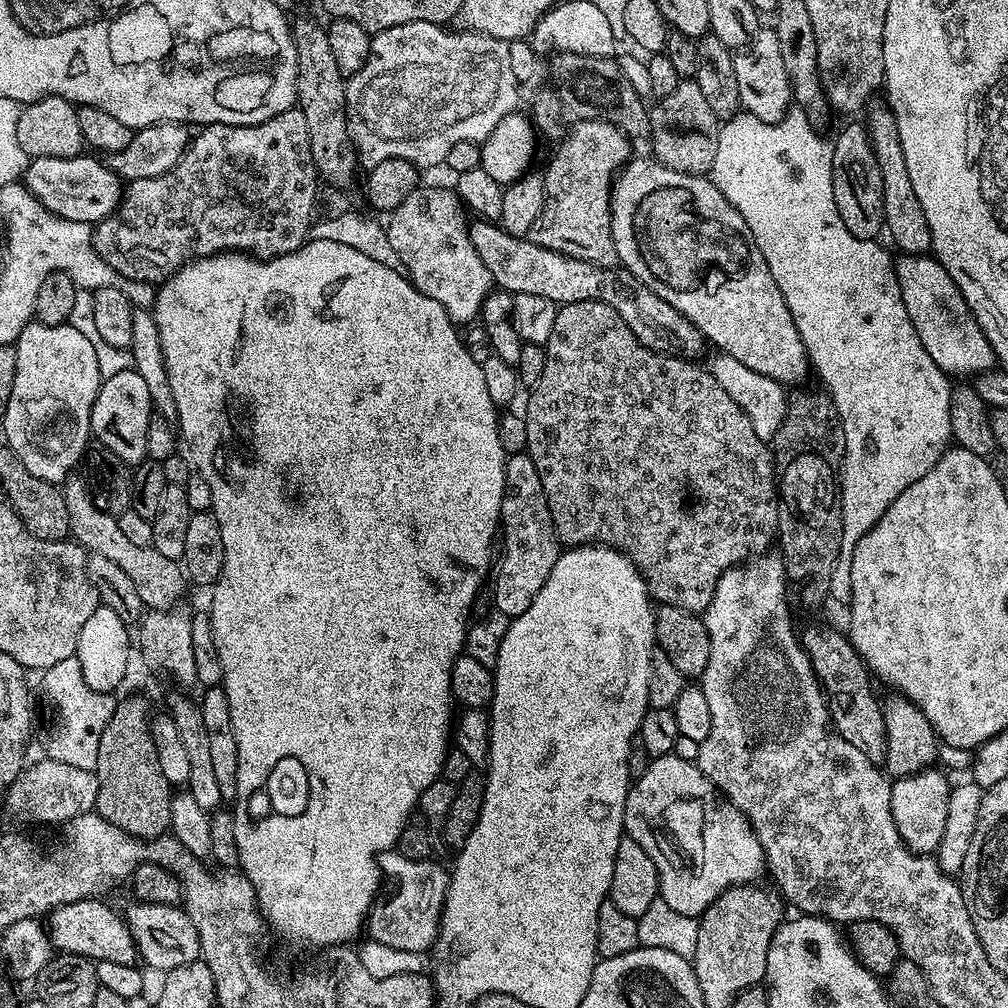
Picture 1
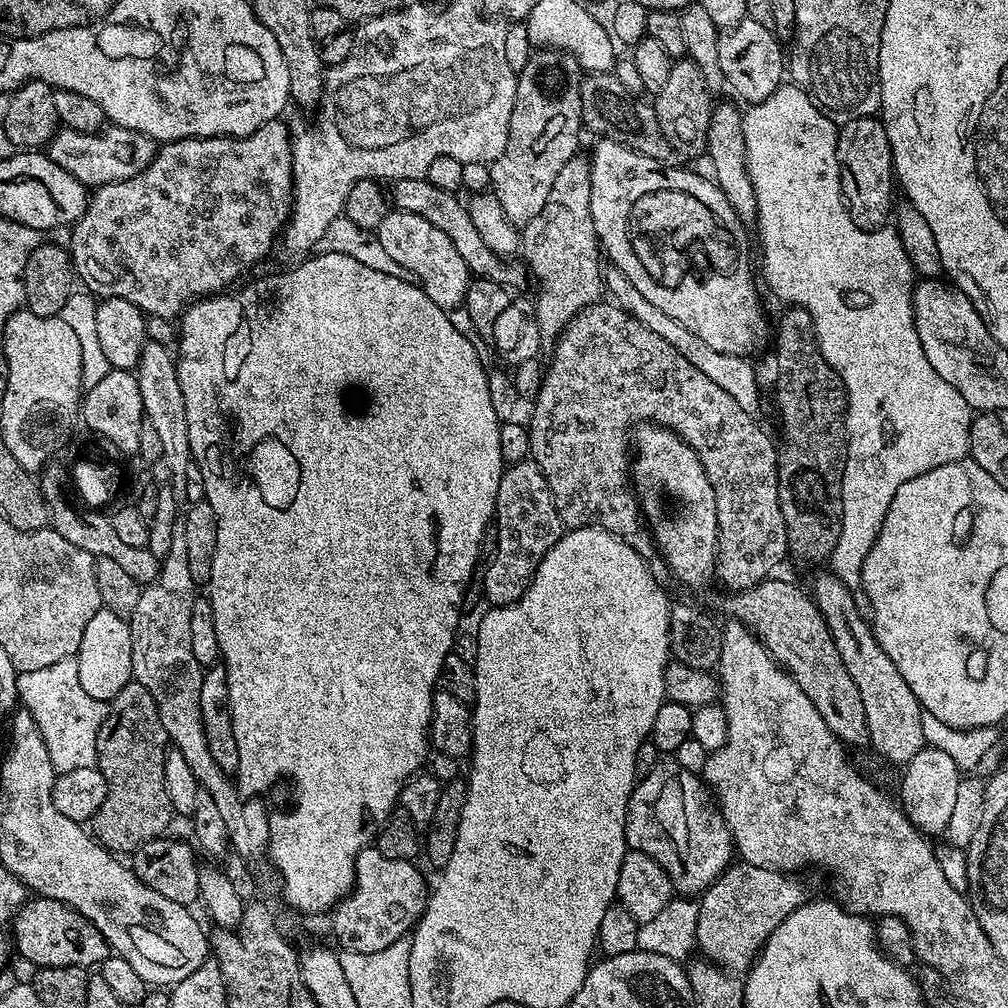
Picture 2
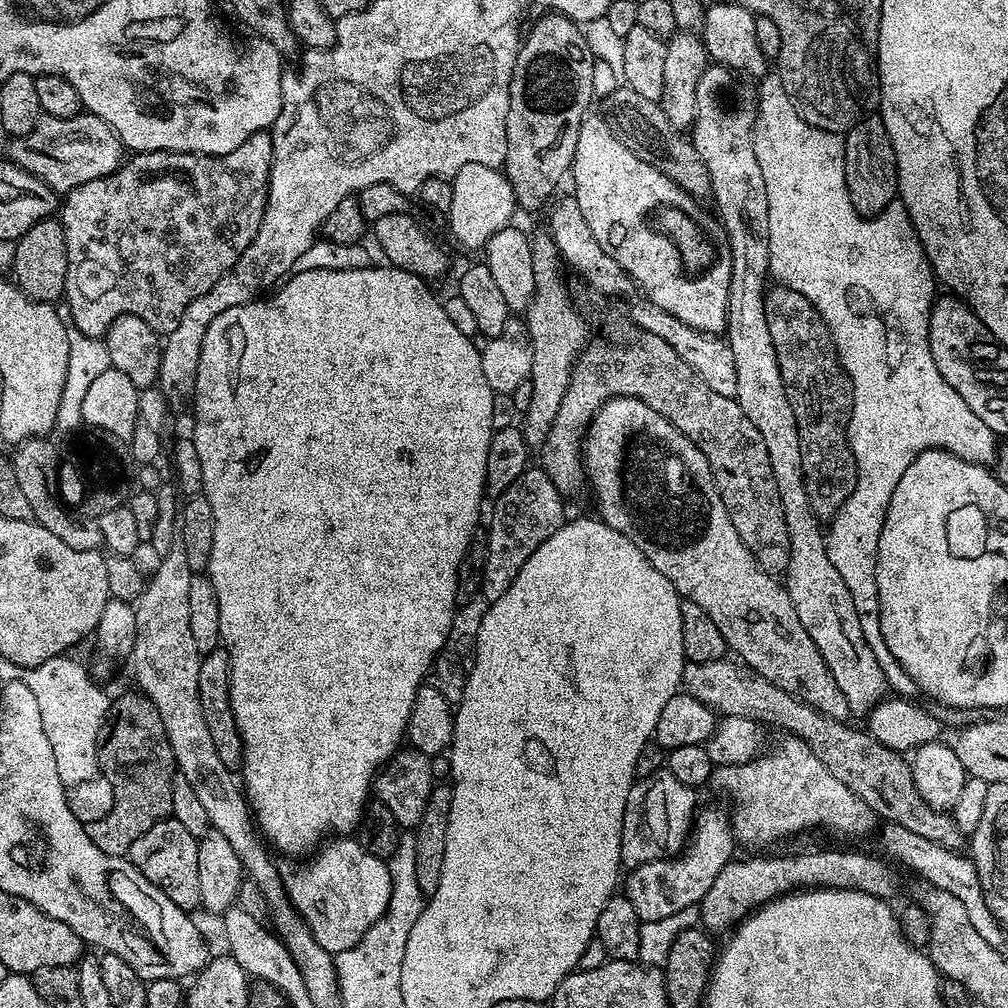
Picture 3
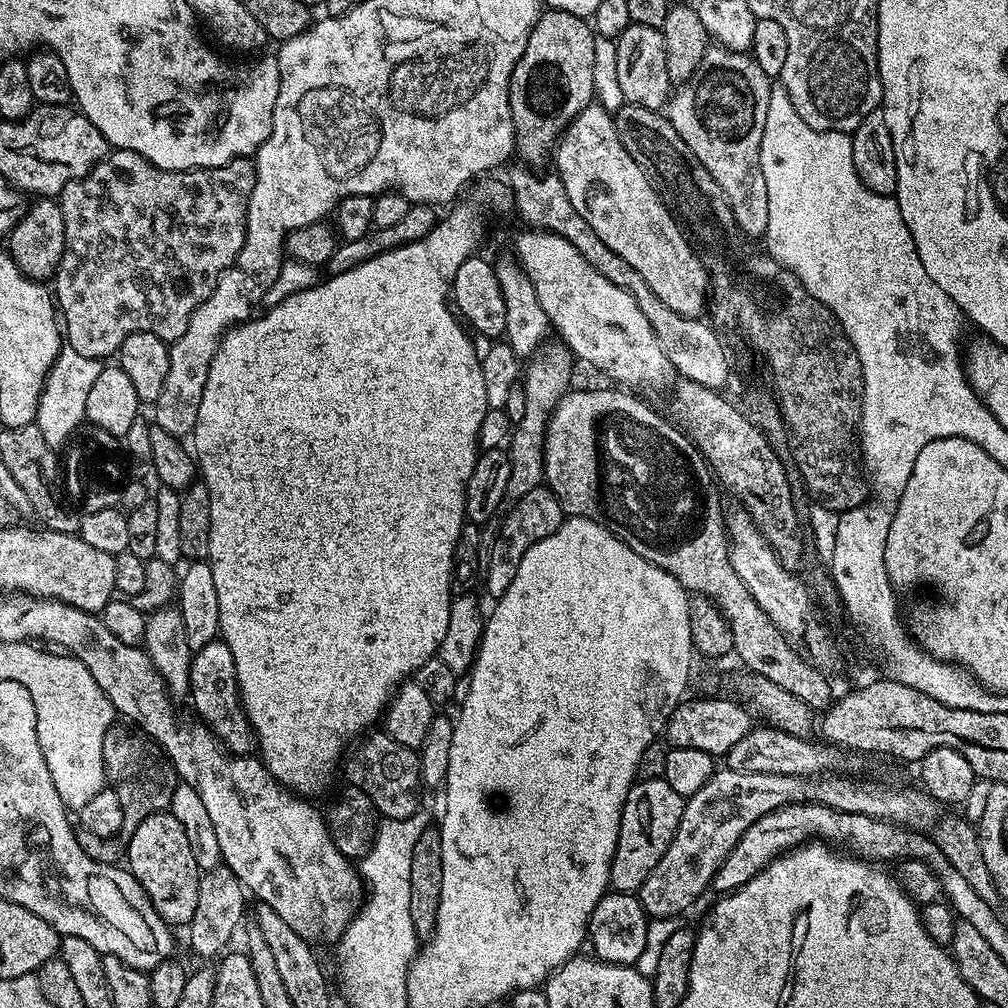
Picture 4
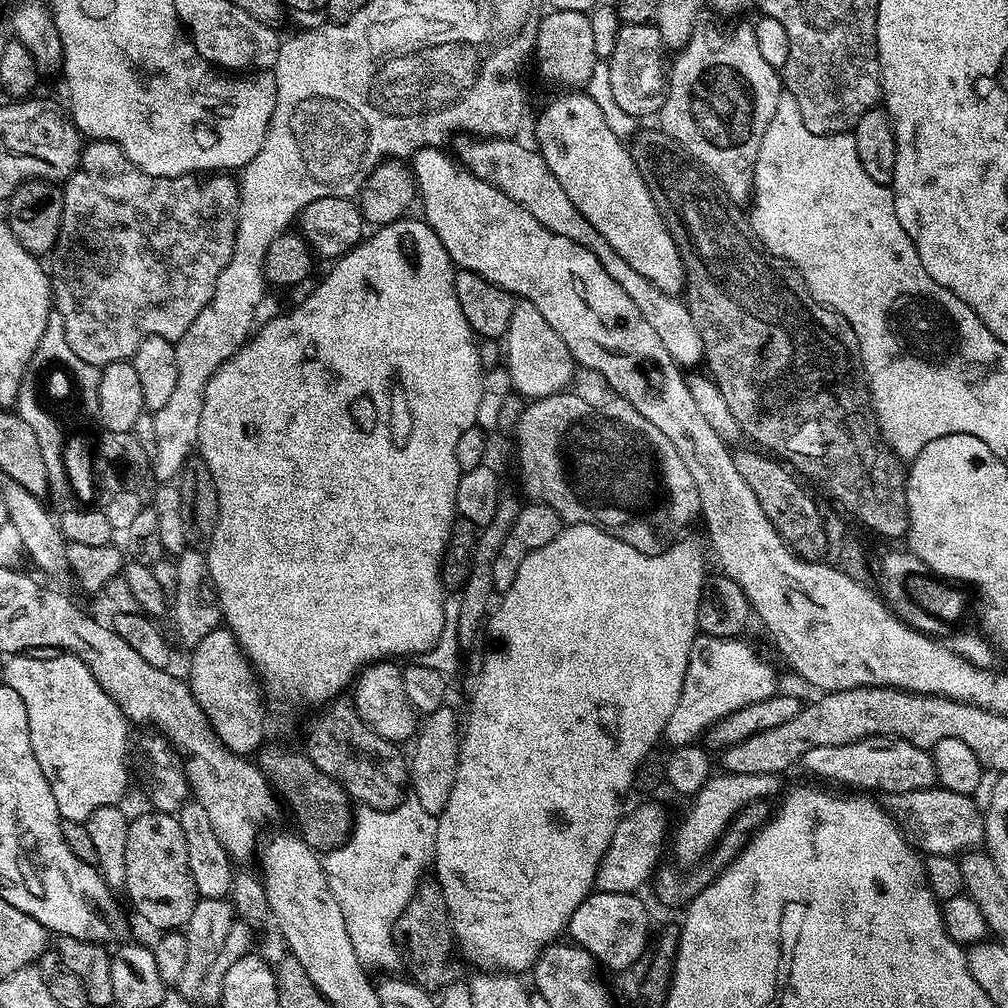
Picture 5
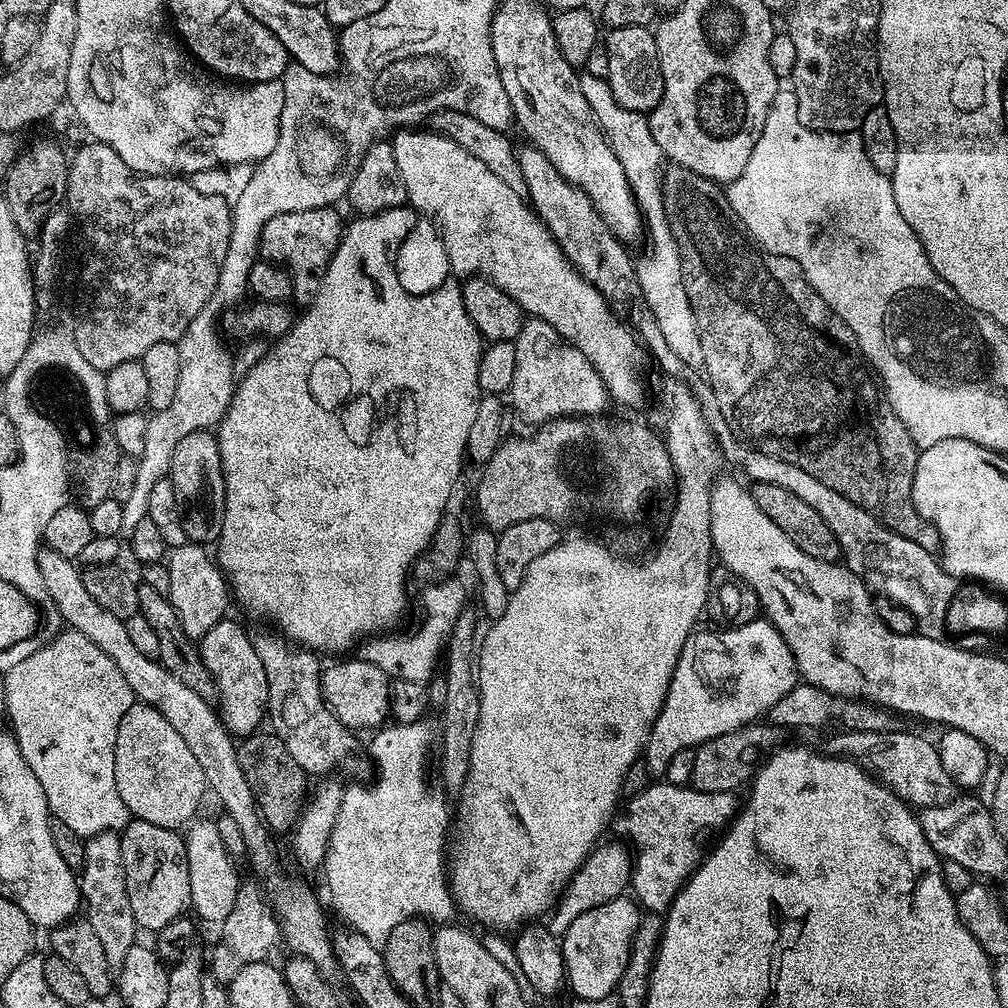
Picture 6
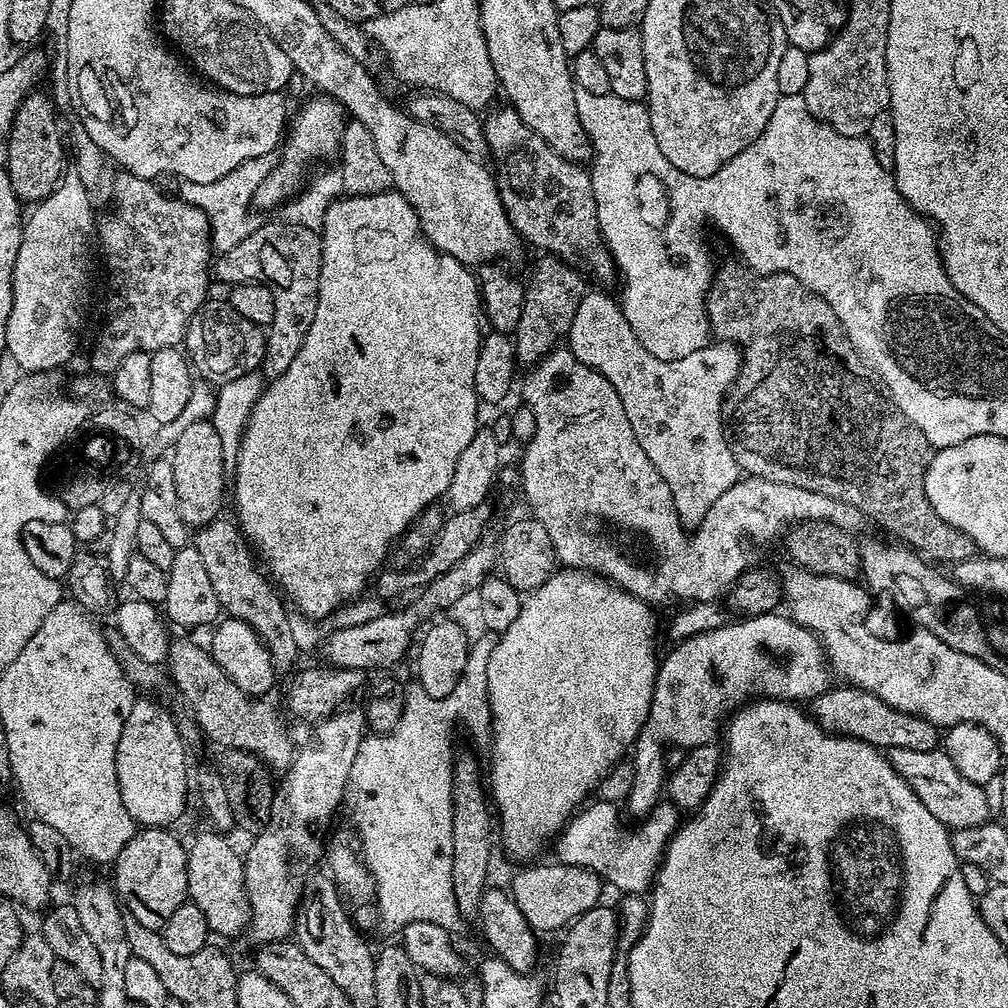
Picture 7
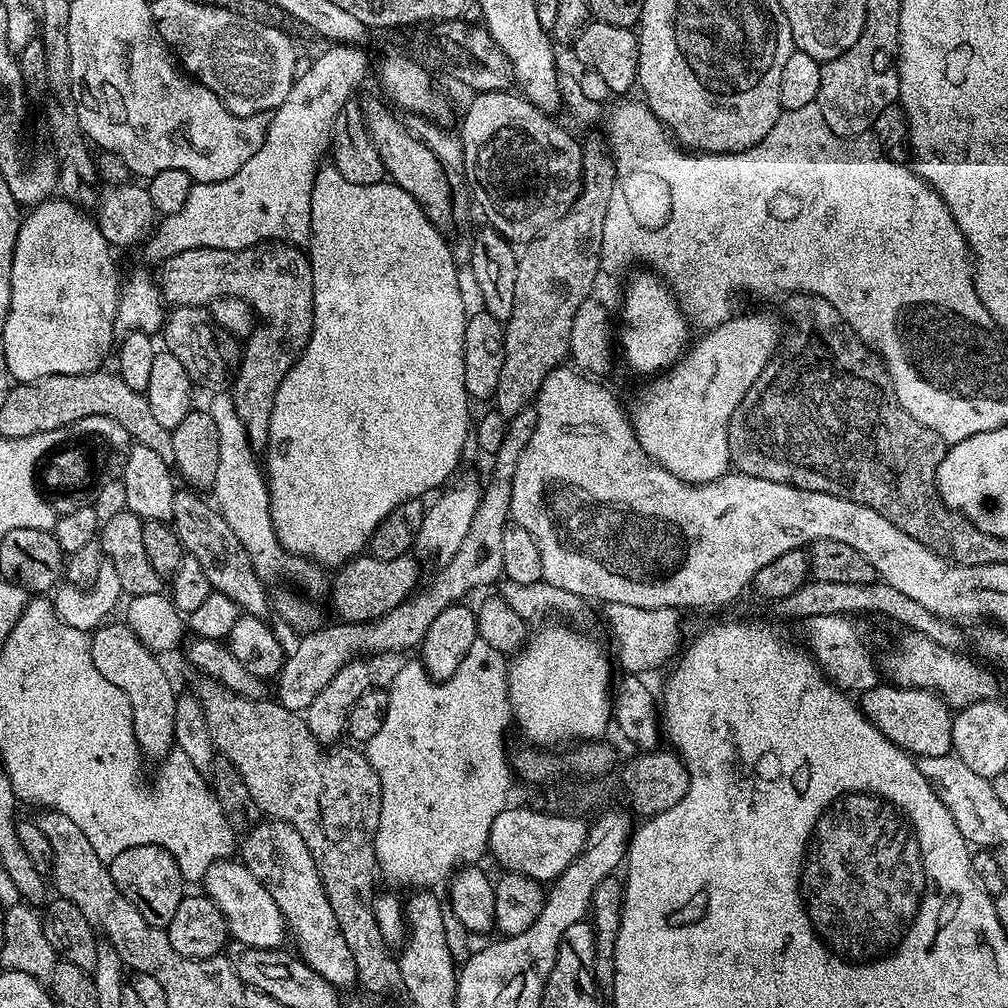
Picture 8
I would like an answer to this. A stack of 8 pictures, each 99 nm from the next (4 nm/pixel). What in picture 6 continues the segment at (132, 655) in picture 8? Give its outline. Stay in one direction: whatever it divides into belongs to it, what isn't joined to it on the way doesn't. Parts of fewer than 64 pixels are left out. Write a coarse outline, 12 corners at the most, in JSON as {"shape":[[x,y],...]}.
{"shape":[[139,702],[122,714],[114,782],[129,817],[177,830],[206,774]]}

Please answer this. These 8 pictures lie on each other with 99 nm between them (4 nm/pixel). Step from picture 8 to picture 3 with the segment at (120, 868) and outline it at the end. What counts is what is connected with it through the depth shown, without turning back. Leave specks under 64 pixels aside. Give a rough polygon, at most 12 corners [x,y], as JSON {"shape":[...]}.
{"shape":[[154,822],[130,859],[174,906],[201,907],[198,838]]}

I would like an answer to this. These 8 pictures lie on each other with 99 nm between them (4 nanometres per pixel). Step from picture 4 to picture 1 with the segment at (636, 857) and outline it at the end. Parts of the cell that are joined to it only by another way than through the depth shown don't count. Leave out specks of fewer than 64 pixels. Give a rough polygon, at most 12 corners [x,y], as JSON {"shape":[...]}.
{"shape":[[674,754],[629,787],[627,839],[698,918],[766,872],[747,818]]}

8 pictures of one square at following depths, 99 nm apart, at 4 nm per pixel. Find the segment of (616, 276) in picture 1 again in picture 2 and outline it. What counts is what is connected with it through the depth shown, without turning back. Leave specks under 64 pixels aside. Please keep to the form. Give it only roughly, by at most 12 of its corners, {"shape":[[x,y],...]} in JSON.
{"shape":[[423,176],[393,180],[391,207],[418,214],[462,254],[473,277],[529,283],[519,259],[478,238],[465,201]]}

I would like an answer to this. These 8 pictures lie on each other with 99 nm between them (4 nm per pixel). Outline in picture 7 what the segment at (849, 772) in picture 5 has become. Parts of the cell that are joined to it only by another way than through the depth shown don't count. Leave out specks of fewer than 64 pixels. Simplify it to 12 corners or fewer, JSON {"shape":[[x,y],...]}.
{"shape":[[934,750],[887,758],[949,830],[989,823],[983,787]]}

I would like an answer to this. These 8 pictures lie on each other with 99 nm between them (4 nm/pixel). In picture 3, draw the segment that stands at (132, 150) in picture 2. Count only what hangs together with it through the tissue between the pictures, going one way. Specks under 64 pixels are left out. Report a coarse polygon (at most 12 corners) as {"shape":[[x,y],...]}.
{"shape":[[91,114],[41,115],[7,159],[52,188],[119,168],[126,149]]}

